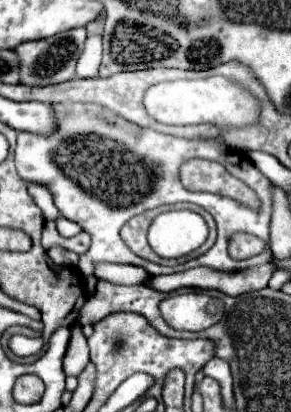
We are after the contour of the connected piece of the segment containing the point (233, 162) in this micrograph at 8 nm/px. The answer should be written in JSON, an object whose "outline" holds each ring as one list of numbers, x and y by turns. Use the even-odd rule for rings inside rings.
{"outline":[[56,103,52,107,56,107,56,133,50,133,50,137,44,137,40,133,18,133,16,169,24,181,40,183,48,187,54,205,60,209,62,217,78,223,84,231,92,235,92,245,88,253,80,255,78,261,78,267,86,267,86,275,92,275,96,261,116,263,114,251,120,253,120,263,138,265,150,277,186,271,198,265,208,265,218,271,240,271,260,263,268,263,272,259,270,245,260,255,244,261,234,261,226,253,228,239,238,231,246,231,264,241,270,241,272,183,252,165,252,161,248,161,244,153,232,149,224,151,220,147,222,137,216,137,214,141,190,141,190,139,178,139,166,135,164,141,164,135,158,131,142,129,122,117,106,117,110,113,102,105],[240,155,244,155,244,159],[188,159,210,159,222,163,234,177,238,177,250,189,256,191,256,195,262,201,262,209,252,211,250,207,228,197,186,191,180,183,180,165],[176,201,190,201,212,213,218,225,218,239,212,245,212,255,200,255,178,267,162,267,134,255,120,237,120,227,126,223,126,215,136,215]]}

